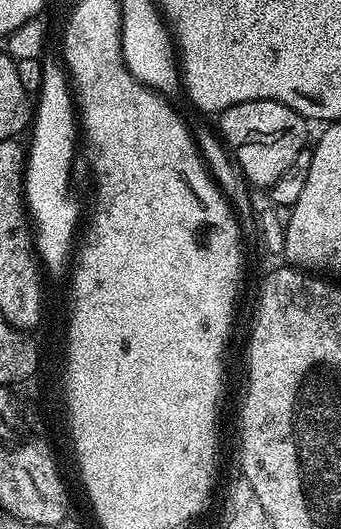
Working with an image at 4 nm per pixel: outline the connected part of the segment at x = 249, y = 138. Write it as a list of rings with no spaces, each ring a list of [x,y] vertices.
[[[256,100],[231,106],[220,113],[221,136],[229,144],[241,144],[237,148],[235,163],[250,185],[258,184],[261,190],[268,190],[295,157],[306,151],[305,127],[307,121],[294,110],[279,102]]]

